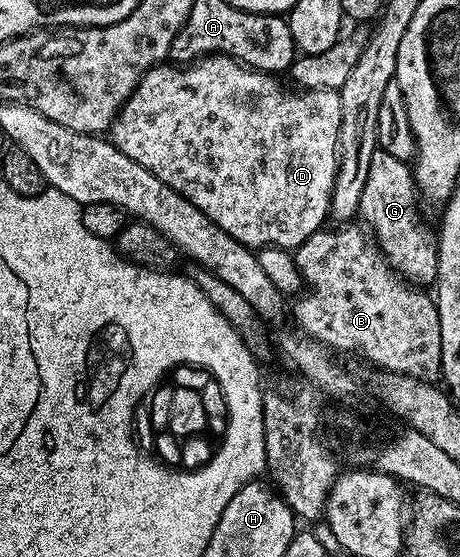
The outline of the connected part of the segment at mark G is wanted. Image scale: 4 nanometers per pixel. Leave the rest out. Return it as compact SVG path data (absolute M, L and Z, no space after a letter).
M376 149L369 163L369 179L365 179L365 191L361 191L358 216L367 220L366 228L387 257L388 265L402 273L408 281L420 287L431 287L437 276L439 250L436 238L427 234L427 225L419 214L419 201L421 194L415 183L412 166L389 155L389 151Z

